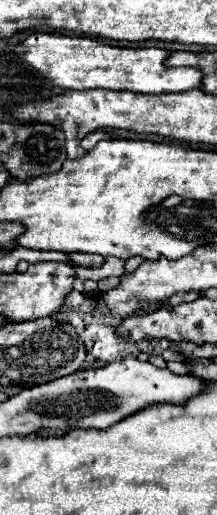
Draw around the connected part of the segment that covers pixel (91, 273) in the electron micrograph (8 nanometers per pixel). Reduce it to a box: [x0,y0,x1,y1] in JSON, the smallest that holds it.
[76,257,124,281]

